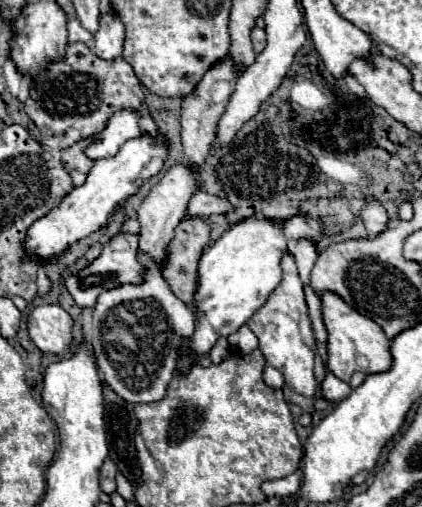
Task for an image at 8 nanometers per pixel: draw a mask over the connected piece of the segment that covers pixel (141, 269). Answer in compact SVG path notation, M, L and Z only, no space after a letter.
M121 232L115 238L111 238L109 244L103 248L103 254L91 266L87 266L79 274L69 276L65 280L65 286L71 292L71 296L75 298L75 302L79 306L93 308L97 304L97 296L101 292L113 290L113 288L129 284L129 282L141 282L141 274L145 274L145 266L141 266L141 262L137 262L137 250L139 250L137 234L123 234Z

